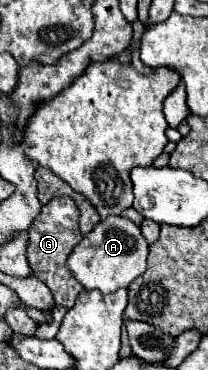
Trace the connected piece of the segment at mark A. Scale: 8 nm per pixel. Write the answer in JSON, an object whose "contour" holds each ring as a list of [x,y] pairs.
{"contour":[[[110,215],[100,221],[88,235],[84,235],[84,239],[74,247],[68,257],[68,269],[86,291],[98,289],[106,295],[120,287],[128,287],[138,275],[142,275],[146,269],[146,255],[148,243],[144,241],[140,227],[126,217]]]}

